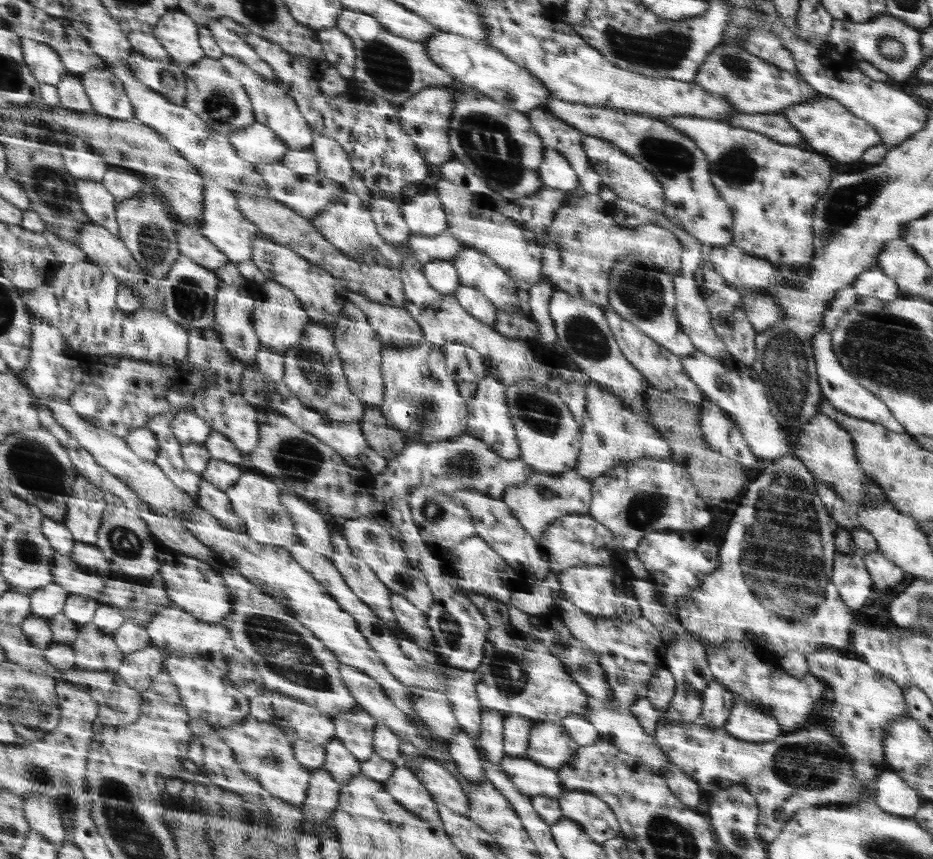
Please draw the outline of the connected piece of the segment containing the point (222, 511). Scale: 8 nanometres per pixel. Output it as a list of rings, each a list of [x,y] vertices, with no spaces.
[[[205,478],[202,481],[200,489],[201,497],[199,504],[215,518],[221,521],[222,524],[229,526],[233,531],[244,532],[244,528],[234,512],[232,499],[227,491],[218,488]]]

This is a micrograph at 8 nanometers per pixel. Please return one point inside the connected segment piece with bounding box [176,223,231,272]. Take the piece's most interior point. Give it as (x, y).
(192, 243)

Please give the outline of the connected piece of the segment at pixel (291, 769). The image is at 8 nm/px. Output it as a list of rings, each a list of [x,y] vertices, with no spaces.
[[[248,718],[248,722],[242,722],[240,726],[228,726],[228,728],[220,726],[220,736],[228,740],[228,744],[232,746],[234,758],[242,766],[244,774],[260,782],[260,787],[268,790],[271,796],[284,798],[286,802],[302,806],[307,798],[313,773],[295,758],[294,744],[290,742],[282,728],[268,722],[258,724],[256,718]]]

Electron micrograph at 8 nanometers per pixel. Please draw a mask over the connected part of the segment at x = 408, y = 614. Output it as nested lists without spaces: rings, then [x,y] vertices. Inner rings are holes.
[[[392,593],[391,602],[398,625],[410,636],[411,640],[422,648],[435,650],[435,639],[427,623],[427,614],[404,595]]]

